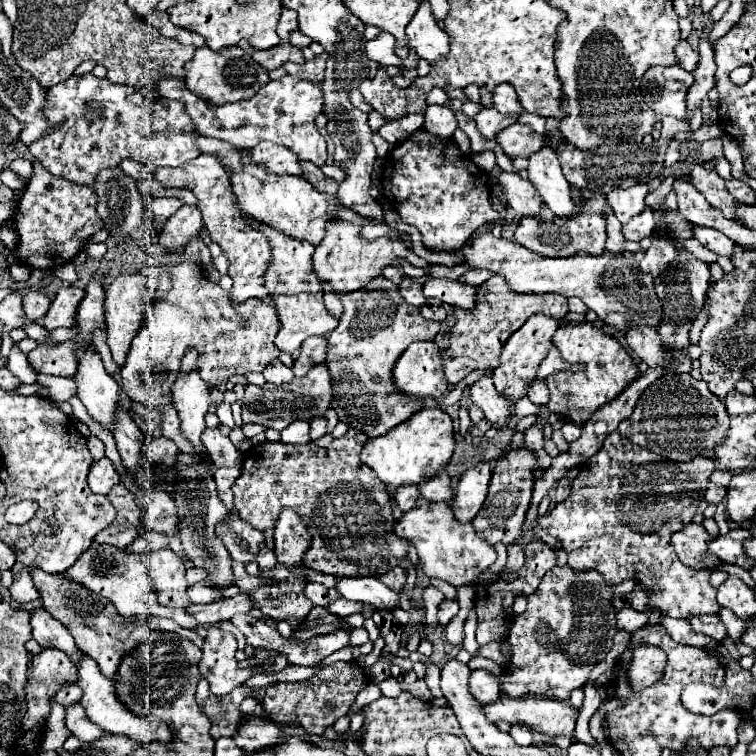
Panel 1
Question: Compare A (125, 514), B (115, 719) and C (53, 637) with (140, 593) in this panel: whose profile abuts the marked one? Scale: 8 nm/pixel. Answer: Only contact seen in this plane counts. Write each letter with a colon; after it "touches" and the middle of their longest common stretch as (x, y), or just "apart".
A: touches (110, 544)
B: apart
C: apart

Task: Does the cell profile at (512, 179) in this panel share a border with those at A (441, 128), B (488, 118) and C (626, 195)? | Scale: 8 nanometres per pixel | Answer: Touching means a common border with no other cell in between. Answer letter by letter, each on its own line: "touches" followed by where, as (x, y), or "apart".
A: apart
B: apart
C: apart

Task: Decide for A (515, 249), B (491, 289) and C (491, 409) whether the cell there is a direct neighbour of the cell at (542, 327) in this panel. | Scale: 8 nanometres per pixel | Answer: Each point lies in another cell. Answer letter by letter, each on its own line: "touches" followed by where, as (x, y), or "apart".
A: apart
B: touches (517, 329)
C: touches (498, 391)

